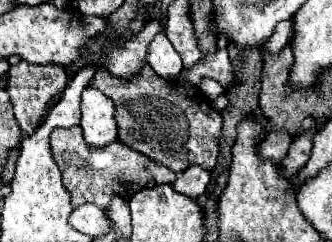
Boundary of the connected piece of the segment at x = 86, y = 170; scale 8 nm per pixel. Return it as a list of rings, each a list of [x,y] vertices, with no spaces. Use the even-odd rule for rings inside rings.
[[[80,126],[54,128],[50,134],[50,150],[54,162],[62,170],[62,184],[70,194],[72,208],[78,208],[86,202],[106,208],[114,194],[124,196],[128,200],[130,196],[134,196],[134,192],[146,188],[150,180],[154,180],[156,184],[170,184],[176,180],[174,172],[160,164],[154,164],[148,156],[134,152],[122,142],[114,142],[104,148],[94,148],[86,144]]]

